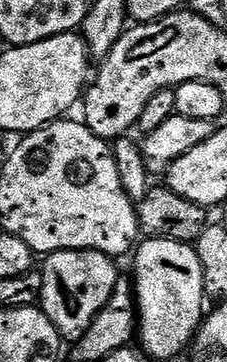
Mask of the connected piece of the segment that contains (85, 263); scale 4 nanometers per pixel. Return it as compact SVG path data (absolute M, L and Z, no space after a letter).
M88 248L52 252L44 260L47 261L41 264L42 310L64 337L78 338L90 328L95 315L111 303L111 295L114 294L121 275L120 269L115 269L116 261L112 257Z

